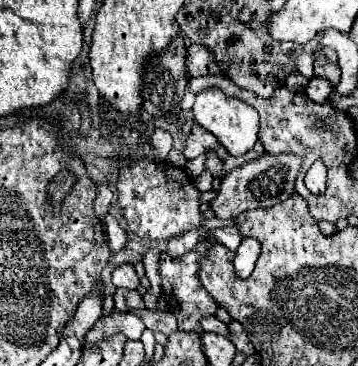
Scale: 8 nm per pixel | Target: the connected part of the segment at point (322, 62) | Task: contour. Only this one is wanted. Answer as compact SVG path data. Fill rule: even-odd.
M319 55L319 57L315 59L315 63L313 63L313 73L315 73L315 77L329 79L333 85L337 85L337 83L339 83L341 69L339 69L339 65L331 65L325 55Z

